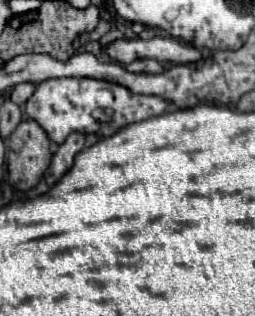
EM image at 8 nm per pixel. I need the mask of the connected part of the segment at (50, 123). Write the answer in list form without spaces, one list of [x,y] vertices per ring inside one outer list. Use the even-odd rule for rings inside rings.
[[[51,78],[43,80],[43,84],[37,84],[37,90],[25,104],[25,112],[29,118],[39,122],[39,126],[47,132],[51,140],[61,144],[69,132],[97,132],[101,134],[101,122],[93,116],[95,110],[111,110],[109,128],[121,128],[131,122],[147,120],[151,116],[163,114],[167,108],[167,102],[161,96],[137,96],[129,92],[125,86],[111,84],[105,80],[95,78]]]

